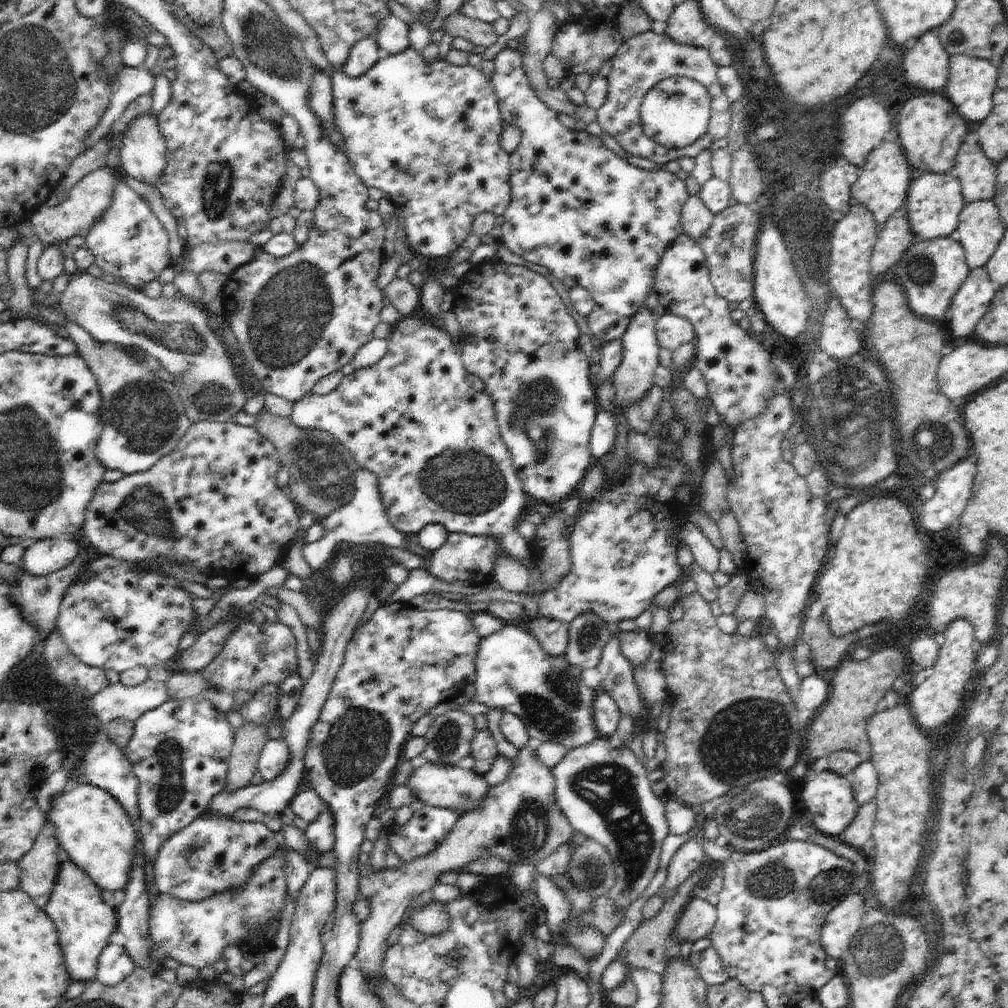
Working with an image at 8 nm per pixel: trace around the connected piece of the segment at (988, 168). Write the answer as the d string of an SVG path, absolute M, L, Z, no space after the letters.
M963 142L955 156L955 166L947 172L947 176L957 178L961 182L961 194L965 206L971 202L993 200L995 196L995 178L997 164L993 164L981 150L979 144L969 146Z

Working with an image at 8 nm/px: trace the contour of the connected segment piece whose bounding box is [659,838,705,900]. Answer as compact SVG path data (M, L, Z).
M691 838L679 846L679 850L673 854L669 868L667 868L667 880L659 890L659 896L663 900L669 900L675 892L675 888L689 876L693 874L701 864L705 862L703 846L699 844L699 838Z

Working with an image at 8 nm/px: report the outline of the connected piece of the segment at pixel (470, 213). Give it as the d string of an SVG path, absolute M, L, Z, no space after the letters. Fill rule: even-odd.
M411 48L397 52L397 54L387 54L383 58L379 58L369 70L365 70L361 76L357 78L347 78L345 74L341 74L339 70L335 70L333 78L331 78L331 116L333 116L333 128L339 132L341 136L341 152L345 154L347 162L351 164L353 174L359 178L359 182L365 188L375 188L385 192L385 196L389 196L389 202L395 206L395 212L399 218L403 218L403 232L405 232L405 244L407 250L413 256L427 256L427 258L445 258L447 254L453 254L457 248L461 248L461 244L465 242L467 234L471 232L471 224L475 220L475 216L489 212L495 218L503 216L509 200L511 200L511 190L507 184L507 154L499 148L499 134L503 130L503 120L499 116L499 108L497 108L497 100L495 100L495 90L491 86L491 80L485 78L481 74L481 70L475 70L473 66L449 66L443 60L435 60L433 64L425 64L421 60L421 54L413 52Z

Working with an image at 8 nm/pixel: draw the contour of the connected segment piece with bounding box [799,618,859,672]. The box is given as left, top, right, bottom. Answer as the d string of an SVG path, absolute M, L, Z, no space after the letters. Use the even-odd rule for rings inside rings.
M805 618L799 640L809 646L809 652L811 652L809 662L815 666L815 672L819 668L823 668L825 672L833 672L837 668L839 660L845 656L845 652L849 652L849 648L855 648L857 634L859 634L859 630L835 638L831 634L831 630L827 628L825 620L807 620Z

